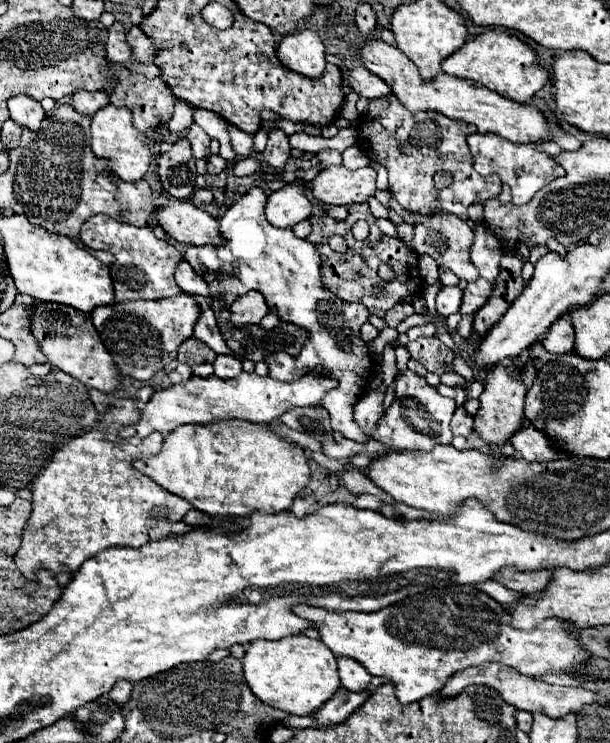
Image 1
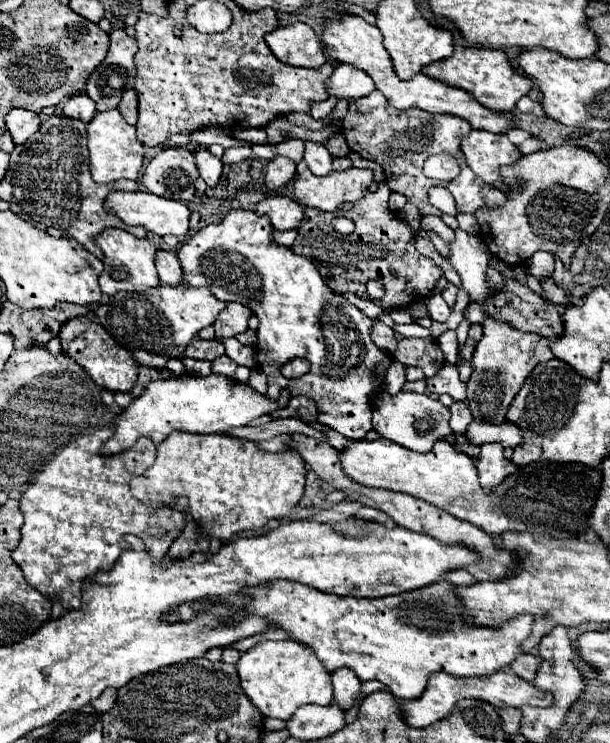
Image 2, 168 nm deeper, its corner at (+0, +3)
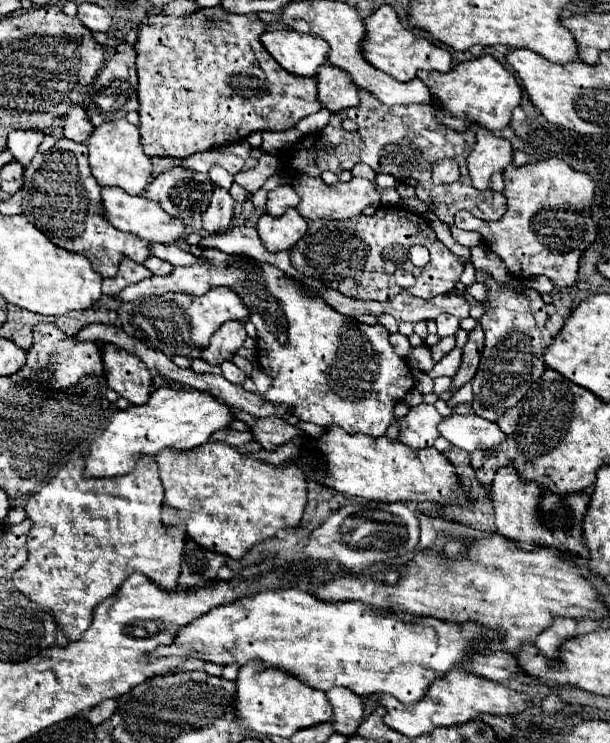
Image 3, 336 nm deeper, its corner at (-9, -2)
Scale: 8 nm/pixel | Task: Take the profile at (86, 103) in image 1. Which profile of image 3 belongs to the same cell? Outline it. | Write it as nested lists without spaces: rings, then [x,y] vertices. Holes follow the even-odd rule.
[[[74,106],[64,118],[64,136],[76,142],[86,142],[92,132],[94,126],[88,118],[88,112],[82,106]]]

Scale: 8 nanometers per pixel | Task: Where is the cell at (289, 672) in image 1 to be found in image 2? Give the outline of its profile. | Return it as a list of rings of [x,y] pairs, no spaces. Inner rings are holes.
[[[261,641],[241,653],[235,667],[245,695],[265,717],[287,721],[301,705],[331,705],[333,701],[333,687],[329,685],[331,675],[321,669],[321,661],[317,661],[305,645],[293,645],[293,641]]]

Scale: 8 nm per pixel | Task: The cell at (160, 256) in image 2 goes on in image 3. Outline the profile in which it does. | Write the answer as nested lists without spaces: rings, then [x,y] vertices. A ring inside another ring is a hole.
[[[150,256],[144,266],[146,266],[148,270],[152,270],[156,276],[166,276],[166,274],[170,274],[170,270],[174,270],[174,266],[172,266],[170,262],[160,260],[160,258],[156,258],[156,256]]]

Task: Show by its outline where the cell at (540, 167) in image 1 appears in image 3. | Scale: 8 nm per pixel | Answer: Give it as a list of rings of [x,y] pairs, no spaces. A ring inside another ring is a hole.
[[[486,128],[476,130],[476,146],[468,156],[468,170],[472,176],[472,186],[478,190],[490,188],[490,178],[496,172],[504,172],[512,166],[514,148],[502,136]]]

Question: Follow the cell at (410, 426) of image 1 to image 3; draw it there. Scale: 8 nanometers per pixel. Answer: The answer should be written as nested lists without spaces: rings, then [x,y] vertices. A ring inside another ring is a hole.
[[[418,404],[410,408],[404,418],[396,418],[400,436],[398,440],[412,450],[430,448],[438,434],[438,422],[442,422],[440,412],[432,404]]]

